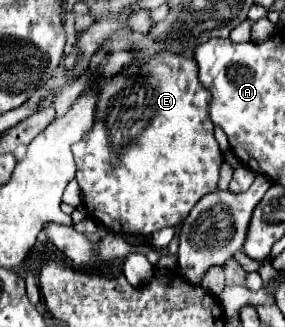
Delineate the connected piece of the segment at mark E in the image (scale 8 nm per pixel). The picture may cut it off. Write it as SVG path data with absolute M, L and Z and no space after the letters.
M156 54L152 58L144 58L144 60L138 60L138 62L144 62L144 64L132 64L122 74L118 74L112 82L104 84L100 100L98 100L92 132L80 144L72 146L72 154L76 158L76 166L78 166L76 180L80 184L82 202L84 202L84 208L86 208L88 216L92 216L96 222L100 222L104 228L108 228L108 230L112 230L116 234L124 232L124 234L132 234L132 236L152 236L160 228L178 226L206 192L212 192L212 190L218 188L218 174L220 174L220 166L222 166L222 152L220 152L220 146L218 146L218 142L214 138L214 126L212 126L210 116L208 116L210 92L196 78L196 68L198 68L196 60L192 56Z

